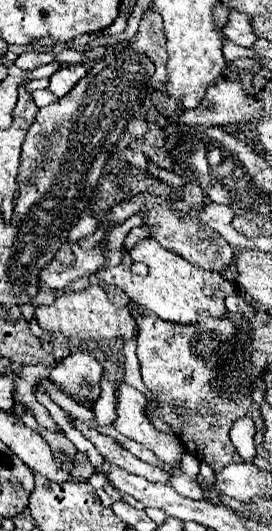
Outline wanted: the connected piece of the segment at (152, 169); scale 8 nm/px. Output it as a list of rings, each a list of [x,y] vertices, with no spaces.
[[[148,160],[148,169],[152,176],[169,183],[174,187],[181,187],[187,181],[187,176],[185,174],[181,175],[181,170],[169,171],[162,169],[155,165],[151,160]]]

